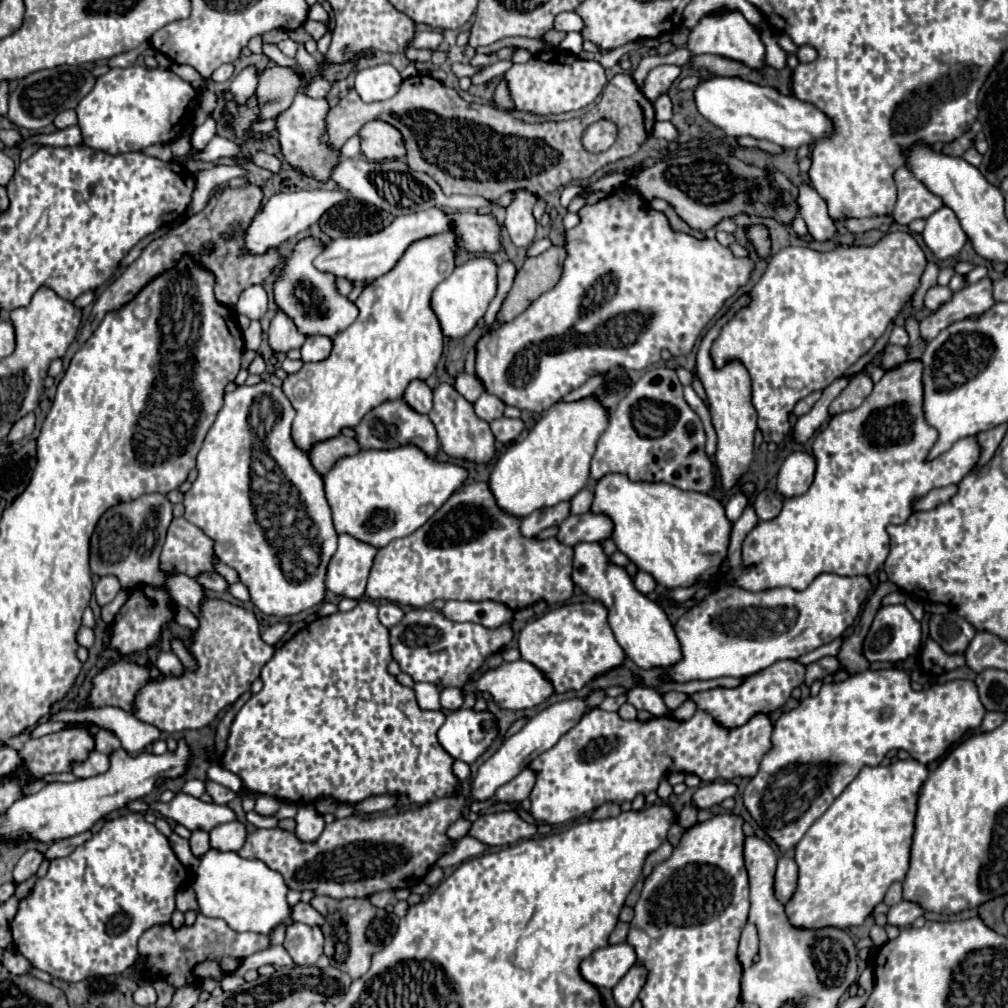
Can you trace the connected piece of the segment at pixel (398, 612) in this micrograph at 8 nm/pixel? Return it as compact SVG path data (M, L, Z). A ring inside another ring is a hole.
M390 602L380 604L378 618L380 618L380 622L382 622L386 628L396 626L396 624L402 620L402 616L404 616L404 610L402 610L398 604L390 604Z

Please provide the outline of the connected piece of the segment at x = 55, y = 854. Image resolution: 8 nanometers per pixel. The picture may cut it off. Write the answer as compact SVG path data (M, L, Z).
M82 832L82 834L76 834L72 838L64 838L64 840L58 840L50 846L50 850L46 852L46 858L48 860L54 860L54 858L64 858L68 856L76 846L80 846L82 842L88 840L88 832Z

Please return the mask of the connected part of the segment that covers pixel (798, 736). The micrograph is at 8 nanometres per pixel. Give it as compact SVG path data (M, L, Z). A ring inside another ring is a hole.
M890 668L890 670L866 670L862 674L856 674L856 676L850 676L846 678L844 682L838 682L838 684L824 684L820 694L818 696L810 696L810 698L804 698L798 708L790 710L790 712L784 712L778 722L774 724L774 732L772 732L772 748L770 752L762 758L762 764L760 764L760 770L758 774L750 780L750 784L746 786L744 790L744 806L748 808L750 816L756 820L756 824L760 828L764 828L764 832L774 840L774 844L786 852L786 850L792 850L800 838L806 834L806 830L812 826L812 822L816 818L820 818L826 808L840 796L840 792L856 778L856 774L864 768L864 766L878 766L882 762L882 758L886 756L888 750L906 750L912 758L916 758L918 762L922 764L930 764L930 762L936 762L940 758L944 758L968 732L976 732L980 728L980 722L986 714L986 708L980 704L980 698L978 698L978 692L976 692L976 684L972 680L950 680L950 682L944 682L944 684L938 684L938 686L932 686L928 690L912 690L910 688L910 676L904 672L904 670L896 670L896 668Z

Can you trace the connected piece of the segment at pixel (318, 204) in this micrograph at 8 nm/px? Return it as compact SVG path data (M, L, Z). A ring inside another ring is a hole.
M300 190L300 192L278 192L268 202L264 202L258 210L258 214L252 218L252 222L246 228L244 234L244 248L248 254L266 254L270 248L276 248L283 260L290 254L297 235L306 232L312 224L320 220L320 216L332 208L334 204L342 202L348 194L344 190Z

